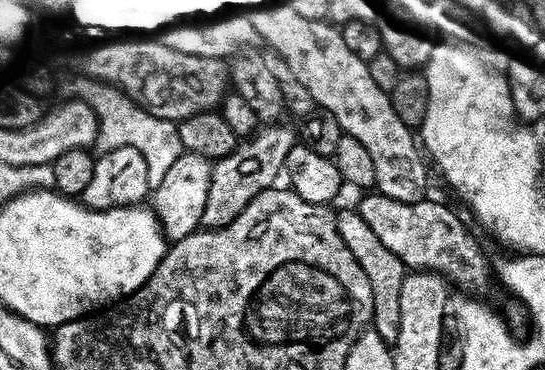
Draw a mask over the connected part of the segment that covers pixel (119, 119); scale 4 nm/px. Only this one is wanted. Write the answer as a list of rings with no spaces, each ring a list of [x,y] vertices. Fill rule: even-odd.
[[[85,82],[78,88],[77,95],[92,106],[92,110],[98,115],[98,139],[96,148],[99,153],[108,150],[116,150],[120,146],[132,146],[140,150],[144,156],[144,162],[148,164],[148,182],[151,189],[160,186],[164,179],[164,173],[172,167],[172,162],[180,158],[184,151],[180,142],[177,123],[170,120],[162,120],[154,117],[136,105],[119,89],[106,83]]]

